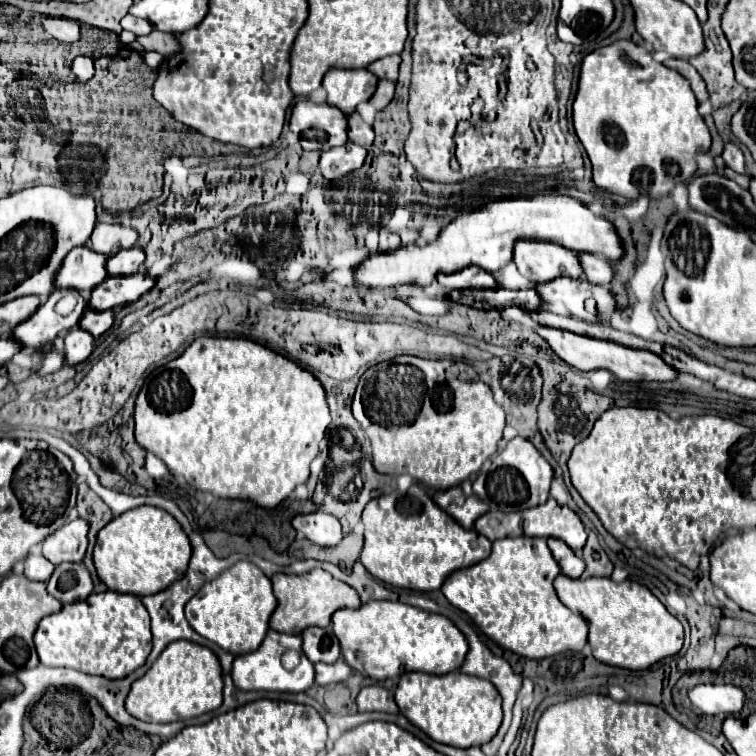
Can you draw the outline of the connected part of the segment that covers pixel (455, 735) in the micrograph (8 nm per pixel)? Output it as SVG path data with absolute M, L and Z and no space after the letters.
M458 670L442 676L426 672L404 672L400 676L394 698L400 712L432 740L458 748L482 746L490 742L502 722L502 700L496 688L484 678L468 676Z

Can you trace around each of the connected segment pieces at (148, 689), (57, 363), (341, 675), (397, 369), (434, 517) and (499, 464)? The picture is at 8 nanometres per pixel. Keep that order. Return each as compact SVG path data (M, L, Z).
M178 640L170 644L156 664L132 684L126 698L126 710L146 722L176 722L216 710L222 704L222 666L218 656L200 644Z
M52 346L44 348L44 350L40 352L40 356L44 358L44 362L42 362L42 366L40 366L40 372L38 372L40 376L50 374L50 372L54 372L54 370L58 370L58 368L64 366L64 356L62 356L62 354L56 354Z
M342 658L334 664L314 664L314 668L316 668L316 684L320 686L344 682L352 674L352 670L348 668L348 664L344 664Z
M396 356L392 360L384 360L384 362L378 362L374 366L370 366L362 376L360 376L360 382L356 386L356 392L354 392L354 400L352 400L352 414L354 418L360 422L360 426L364 428L366 436L374 436L370 438L370 444L372 444L372 464L376 468L376 472L380 474L410 474L412 478L416 478L420 484L424 486L430 486L434 490L444 490L444 488L452 488L452 486L458 486L460 482L464 482L470 474L476 474L482 466L484 460L488 460L496 448L498 448L498 442L502 438L502 430L506 426L506 414L504 410L496 404L496 400L492 398L492 390L478 378L476 370L472 370L472 366L464 364L464 362L456 362L456 360L448 360L448 358L442 358L446 370L438 370L438 360L430 360L430 358L418 358L418 356Z
M418 484L406 494L394 490L370 500L362 512L362 522L364 550L360 562L366 570L386 584L418 592L438 590L448 574L484 560L492 548L486 536L456 524Z
M516 436L496 458L490 460L490 464L482 466L480 474L472 482L472 490L480 500L488 504L490 510L520 512L524 508L532 508L546 502L550 480L552 466L548 464L548 460L536 450L536 446L530 440Z

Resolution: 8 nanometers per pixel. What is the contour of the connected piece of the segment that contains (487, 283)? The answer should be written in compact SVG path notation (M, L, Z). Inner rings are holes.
M468 266L454 274L440 274L436 278L446 290L466 290L466 288L498 288L494 276L490 272L484 272L482 268Z

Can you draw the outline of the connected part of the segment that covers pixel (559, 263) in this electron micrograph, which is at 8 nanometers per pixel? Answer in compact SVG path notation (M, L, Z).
M518 240L514 244L514 264L530 282L548 282L558 276L578 278L582 268L572 250L542 240Z

